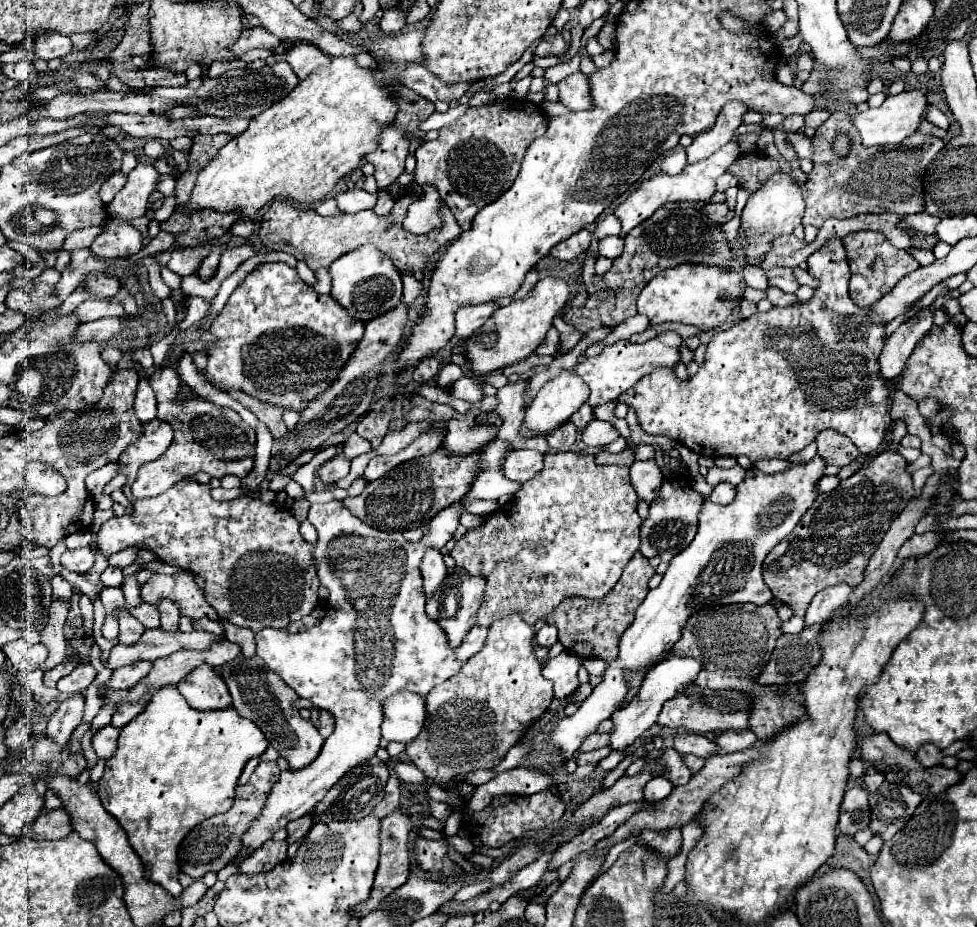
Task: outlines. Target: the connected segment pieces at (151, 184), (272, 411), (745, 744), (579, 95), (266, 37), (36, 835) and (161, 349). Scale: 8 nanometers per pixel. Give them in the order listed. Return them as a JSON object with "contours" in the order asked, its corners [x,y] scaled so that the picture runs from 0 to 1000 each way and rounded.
{"contours":[[[[142,176],[132,189],[128,202],[110,221],[110,234],[136,238],[150,230],[150,217],[161,206],[163,187],[157,176]]],[[[232,422],[238,430],[243,430],[245,435],[249,435],[255,443],[261,446],[261,450],[269,456],[273,456],[273,461],[277,463],[279,471],[284,476],[290,476],[292,467],[294,467],[294,461],[290,456],[290,443],[288,439],[275,439],[275,435],[263,435],[263,430],[255,430],[255,426],[247,426],[247,422]]],[[[763,786],[763,789],[740,789],[734,793],[732,802],[736,804],[736,808],[740,812],[752,812],[752,810],[760,810],[760,808],[771,806],[773,797],[775,795],[767,786]]],[[[586,79],[572,90],[572,109],[584,120],[601,120],[607,118],[607,109],[603,107],[603,83]]],[[[261,29],[261,31],[249,31],[243,46],[238,46],[238,55],[247,61],[255,53],[279,53],[286,49],[286,42],[281,42],[275,33]]],[[[62,871],[48,879],[40,879],[38,883],[34,883],[34,888],[30,888],[30,892],[26,892],[24,901],[34,903],[34,905],[62,905],[73,896],[75,896],[75,892],[71,888],[71,879]]],[[[179,348],[179,352],[173,362],[164,368],[157,370],[154,374],[154,379],[156,381],[158,393],[157,396],[162,398],[166,395],[166,392],[174,376],[175,371],[177,370],[180,361],[183,359],[182,355],[183,348]]]]}

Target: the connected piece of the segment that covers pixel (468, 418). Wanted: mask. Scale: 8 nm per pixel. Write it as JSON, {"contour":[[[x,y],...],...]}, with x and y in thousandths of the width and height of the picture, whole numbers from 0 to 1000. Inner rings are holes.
{"contour":[[[466,446],[464,452],[458,454],[458,471],[455,482],[458,487],[466,487],[472,491],[478,484],[488,484],[501,476],[501,467],[505,467],[503,461],[484,461],[484,448],[478,446]]]}

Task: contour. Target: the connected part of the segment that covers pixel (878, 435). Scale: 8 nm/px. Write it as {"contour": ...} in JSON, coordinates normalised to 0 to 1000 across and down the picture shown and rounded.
{"contour":[[[849,258],[840,269],[836,269],[828,279],[828,294],[832,299],[836,299],[840,303],[840,310],[834,314],[834,320],[830,325],[826,325],[822,331],[791,331],[785,338],[775,338],[767,344],[758,344],[756,348],[752,348],[748,355],[744,357],[736,357],[728,364],[728,370],[724,372],[724,381],[722,381],[722,392],[715,398],[715,402],[703,411],[695,411],[691,407],[691,400],[687,398],[672,398],[666,405],[660,405],[656,411],[652,411],[646,420],[642,420],[634,433],[642,435],[644,439],[648,439],[652,443],[652,452],[654,458],[660,467],[664,469],[681,469],[689,476],[699,478],[701,482],[705,482],[707,487],[711,487],[713,491],[720,493],[738,493],[738,491],[748,491],[748,493],[756,493],[756,491],[765,491],[769,497],[775,495],[806,495],[808,491],[812,491],[814,487],[820,487],[822,482],[826,482],[840,465],[844,463],[855,463],[861,469],[869,471],[875,482],[883,489],[883,491],[896,491],[900,480],[906,474],[906,465],[908,465],[908,443],[910,443],[910,417],[908,411],[900,405],[900,383],[904,379],[904,357],[906,351],[896,351],[889,344],[889,335],[887,331],[877,331],[869,316],[867,316],[867,305],[869,305],[869,284],[867,284],[867,275],[865,269],[861,264],[861,258]]]}

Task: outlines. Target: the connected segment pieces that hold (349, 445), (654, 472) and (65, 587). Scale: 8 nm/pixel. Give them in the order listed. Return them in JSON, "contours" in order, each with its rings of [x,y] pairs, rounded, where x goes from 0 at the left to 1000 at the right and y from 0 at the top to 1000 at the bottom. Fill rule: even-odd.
{"contours":[[[[359,467],[355,471],[355,476],[351,478],[351,491],[355,491],[355,495],[363,495],[369,489],[376,489],[378,484],[380,484],[380,480],[374,474],[369,474],[365,467]]],[[[650,497],[644,504],[644,508],[646,508],[646,523],[652,530],[654,538],[668,543],[672,538],[677,521],[681,519],[675,502],[670,497]]],[[[57,621],[51,626],[51,630],[53,633],[54,644],[67,648],[69,653],[73,653],[73,642],[75,642],[75,640],[72,629],[64,625],[64,622]]]]}

